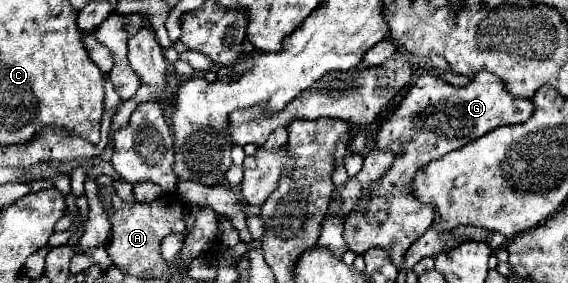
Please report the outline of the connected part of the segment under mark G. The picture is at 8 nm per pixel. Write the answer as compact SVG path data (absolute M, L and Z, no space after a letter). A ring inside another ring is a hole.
M492 73L476 75L468 87L454 87L438 75L420 75L416 83L408 89L402 103L386 117L378 119L378 131L374 135L372 147L380 151L388 149L396 157L386 175L366 187L362 201L358 201L358 205L362 205L366 213L354 213L354 217L348 217L348 249L364 255L364 251L372 247L382 247L394 259L396 267L400 267L406 249L434 221L434 205L420 203L418 197L412 197L416 173L424 169L432 159L460 149L500 125L514 125L526 121L532 111L534 107L530 99L510 95L504 89L502 81Z

